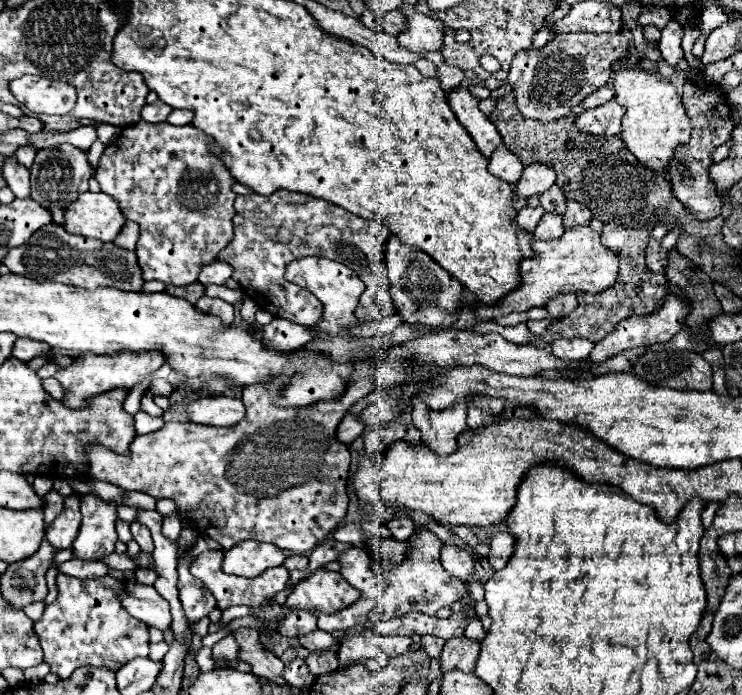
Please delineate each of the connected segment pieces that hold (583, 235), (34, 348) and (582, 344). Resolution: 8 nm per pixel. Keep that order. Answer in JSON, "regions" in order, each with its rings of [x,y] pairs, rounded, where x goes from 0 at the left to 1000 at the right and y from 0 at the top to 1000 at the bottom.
{"regions":[[[[795,325],[768,328],[752,345],[741,345],[741,348],[720,345],[717,357],[720,357],[720,368],[704,374],[701,380],[704,409],[693,420],[687,420],[685,426],[679,426],[677,432],[660,440],[652,437],[642,440],[642,449],[650,460],[674,458],[690,449],[712,449],[720,440],[736,440],[741,429],[763,420],[806,423],[809,417],[825,412],[833,400],[833,365],[814,357],[809,348],[809,337],[801,334]]],[[[24,486],[22,495],[19,495],[19,504],[16,504],[16,512],[30,518],[30,521],[38,521],[38,518],[43,518],[46,512],[51,512],[62,504],[65,504],[65,498],[54,495],[51,489],[27,489]]],[[[752,486],[744,492],[744,509],[755,518],[787,518],[798,501],[795,489],[787,486]]]]}

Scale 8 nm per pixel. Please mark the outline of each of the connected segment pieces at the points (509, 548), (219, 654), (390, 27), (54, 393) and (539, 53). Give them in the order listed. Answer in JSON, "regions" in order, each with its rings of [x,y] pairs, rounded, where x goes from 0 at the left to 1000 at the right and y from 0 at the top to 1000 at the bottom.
{"regions":[[[[677,763],[668,765],[663,771],[663,780],[660,780],[660,803],[658,803],[658,809],[668,820],[679,817],[682,809],[687,806],[687,800],[690,800],[690,794],[693,794],[693,786],[695,786],[695,777],[693,777],[693,771],[687,765],[677,765]]],[[[307,915],[307,918],[302,918],[302,921],[296,921],[294,927],[286,929],[286,941],[291,944],[288,950],[291,950],[294,955],[296,955],[299,950],[302,950],[302,953],[321,950],[321,935],[323,935],[323,929],[318,927],[315,915]]],[[[528,14],[512,26],[512,46],[518,49],[536,52],[544,43],[544,37],[547,37],[547,26],[536,14]]],[[[73,544],[59,547],[59,561],[62,561],[70,573],[75,573],[75,576],[84,576],[84,573],[86,573],[86,561],[84,561],[84,555],[81,555]]],[[[833,46],[833,49],[749,49],[747,58],[733,66],[730,72],[714,72],[714,75],[698,75],[690,86],[687,95],[687,106],[685,106],[685,121],[690,124],[690,135],[695,144],[698,158],[717,173],[728,173],[728,176],[744,176],[752,173],[763,164],[768,164],[768,158],[782,150],[792,135],[798,135],[801,129],[811,127],[819,121],[822,115],[822,104],[825,95],[830,89],[844,86],[846,81],[846,55]]]]}

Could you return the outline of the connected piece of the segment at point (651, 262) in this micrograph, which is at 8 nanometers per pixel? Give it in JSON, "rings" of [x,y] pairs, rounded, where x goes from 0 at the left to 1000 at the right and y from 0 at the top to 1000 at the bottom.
{"rings":[[[876,342],[873,360],[871,360],[871,383],[879,391],[889,391],[889,394],[895,394],[900,383],[900,360],[895,360],[892,351],[881,342]]]}

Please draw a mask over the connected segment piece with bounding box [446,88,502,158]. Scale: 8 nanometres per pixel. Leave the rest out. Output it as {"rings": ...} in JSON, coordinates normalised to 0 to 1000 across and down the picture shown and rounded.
{"rings":[[[612,127],[601,138],[601,144],[604,144],[609,161],[615,164],[617,176],[631,187],[631,193],[642,204],[644,216],[655,227],[660,227],[660,222],[668,216],[668,210],[677,207],[677,199],[674,199],[668,181],[644,155],[644,144],[628,127]]]}

